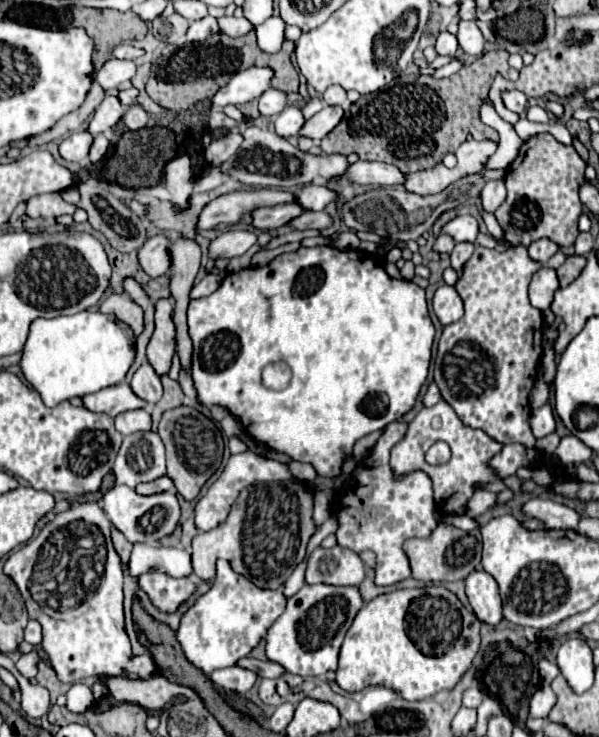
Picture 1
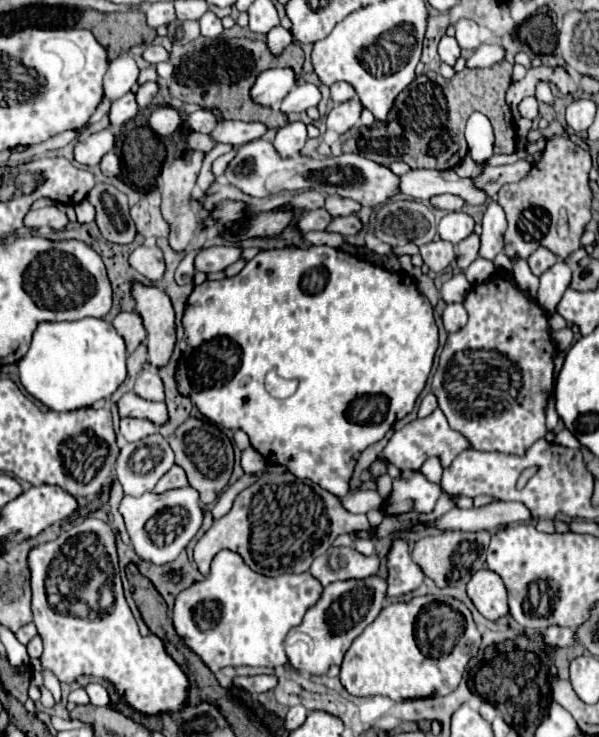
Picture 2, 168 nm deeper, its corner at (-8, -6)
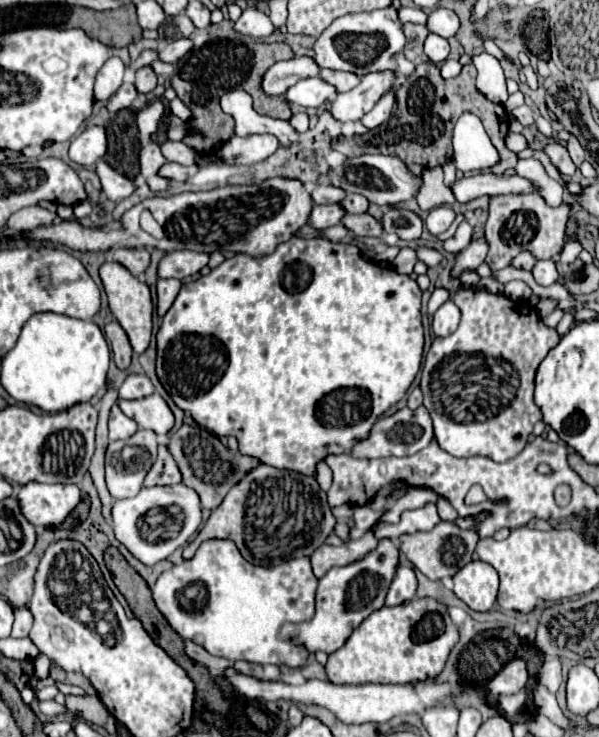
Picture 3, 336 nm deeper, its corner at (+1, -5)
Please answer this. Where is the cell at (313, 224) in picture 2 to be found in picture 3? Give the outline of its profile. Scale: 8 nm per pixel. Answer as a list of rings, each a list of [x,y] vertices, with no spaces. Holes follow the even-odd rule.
[[[315,205],[311,215],[309,215],[309,225],[315,229],[327,229],[333,227],[341,221],[341,217],[345,215],[341,205]]]

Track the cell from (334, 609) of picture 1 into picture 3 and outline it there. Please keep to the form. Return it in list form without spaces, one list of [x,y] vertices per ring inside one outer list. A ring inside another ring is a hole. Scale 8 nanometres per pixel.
[[[383,539],[377,545],[377,549],[369,553],[363,561],[347,567],[333,567],[323,579],[319,579],[315,615],[305,623],[281,627],[279,631],[281,639],[295,643],[309,653],[317,651],[335,653],[347,641],[351,631],[361,625],[363,619],[367,619],[373,611],[383,607],[387,589],[393,581],[397,561],[399,561],[397,547],[389,539]]]

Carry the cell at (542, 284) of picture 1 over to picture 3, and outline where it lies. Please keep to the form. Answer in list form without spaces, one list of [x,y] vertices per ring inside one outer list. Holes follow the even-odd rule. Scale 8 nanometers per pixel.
[[[537,261],[533,267],[533,277],[539,285],[553,285],[559,281],[559,271],[555,267],[555,261]]]

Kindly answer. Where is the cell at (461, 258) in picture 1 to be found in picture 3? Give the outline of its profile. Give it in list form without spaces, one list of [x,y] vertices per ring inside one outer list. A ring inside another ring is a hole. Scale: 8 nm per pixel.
[[[463,221],[463,223],[457,227],[455,235],[443,243],[443,249],[445,249],[447,253],[461,253],[461,251],[471,243],[471,239],[473,239],[473,227],[471,227],[467,221]]]

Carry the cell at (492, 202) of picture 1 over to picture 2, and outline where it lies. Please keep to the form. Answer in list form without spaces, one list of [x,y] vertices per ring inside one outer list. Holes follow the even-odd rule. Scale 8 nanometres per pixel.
[[[494,200],[488,204],[482,220],[482,234],[480,234],[480,258],[494,260],[498,252],[504,248],[504,232],[506,232],[506,216],[500,204]]]

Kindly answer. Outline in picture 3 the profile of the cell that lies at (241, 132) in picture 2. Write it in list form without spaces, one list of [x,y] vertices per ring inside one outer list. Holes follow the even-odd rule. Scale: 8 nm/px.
[[[239,93],[233,99],[225,99],[227,103],[221,101],[221,105],[229,105],[229,113],[235,115],[235,135],[237,137],[249,137],[253,133],[271,133],[279,139],[283,147],[289,145],[289,135],[295,131],[287,121],[271,119],[265,115],[259,115],[253,105],[251,97],[247,93]]]

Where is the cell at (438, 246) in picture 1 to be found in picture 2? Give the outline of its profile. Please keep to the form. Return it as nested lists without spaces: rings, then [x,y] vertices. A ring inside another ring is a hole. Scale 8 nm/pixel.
[[[434,240],[430,244],[424,244],[419,247],[419,252],[424,258],[424,264],[434,272],[444,272],[456,258],[454,246],[446,240]]]

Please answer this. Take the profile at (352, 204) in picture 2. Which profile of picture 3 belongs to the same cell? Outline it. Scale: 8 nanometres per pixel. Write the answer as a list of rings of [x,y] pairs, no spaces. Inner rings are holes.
[[[349,193],[339,203],[341,203],[341,207],[345,207],[347,213],[365,213],[367,207],[369,207],[369,201],[363,195],[357,195],[357,193]]]

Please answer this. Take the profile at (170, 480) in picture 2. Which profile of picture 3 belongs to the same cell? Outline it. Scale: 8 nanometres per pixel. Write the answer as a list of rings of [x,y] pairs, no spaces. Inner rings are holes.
[[[165,451],[165,455],[159,455],[159,459],[155,461],[155,465],[151,467],[151,471],[145,477],[145,487],[153,487],[153,485],[175,485],[181,483],[181,473],[177,469],[175,463],[167,463],[167,459],[173,461],[173,457],[169,455],[169,451]],[[163,463],[167,463],[167,467],[163,467]],[[173,465],[173,467],[171,467]]]

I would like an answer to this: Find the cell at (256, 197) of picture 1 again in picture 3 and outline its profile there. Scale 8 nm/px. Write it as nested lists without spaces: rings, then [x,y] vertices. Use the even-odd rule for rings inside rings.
[[[325,183],[317,185],[317,187],[313,189],[313,193],[311,193],[311,199],[313,199],[315,205],[339,203],[343,197],[345,197],[345,191],[337,189],[337,187],[333,187],[333,185],[325,185]]]

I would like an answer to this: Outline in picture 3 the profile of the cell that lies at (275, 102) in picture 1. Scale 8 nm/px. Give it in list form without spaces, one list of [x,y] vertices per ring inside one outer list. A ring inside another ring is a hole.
[[[309,77],[309,79],[303,79],[303,81],[299,81],[297,85],[289,87],[283,97],[285,97],[291,105],[317,109],[317,107],[319,107],[321,103],[325,103],[333,93],[335,93],[335,89],[333,89],[329,83],[321,81],[319,77]]]

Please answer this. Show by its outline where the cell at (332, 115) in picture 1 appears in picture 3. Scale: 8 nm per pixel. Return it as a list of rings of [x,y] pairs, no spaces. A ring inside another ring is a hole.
[[[391,71],[369,73],[367,77],[361,79],[361,83],[355,89],[339,93],[329,107],[329,113],[337,121],[357,121],[367,111],[371,111],[371,107],[379,101],[379,97],[387,89],[393,87],[393,83],[395,83],[395,73]]]

